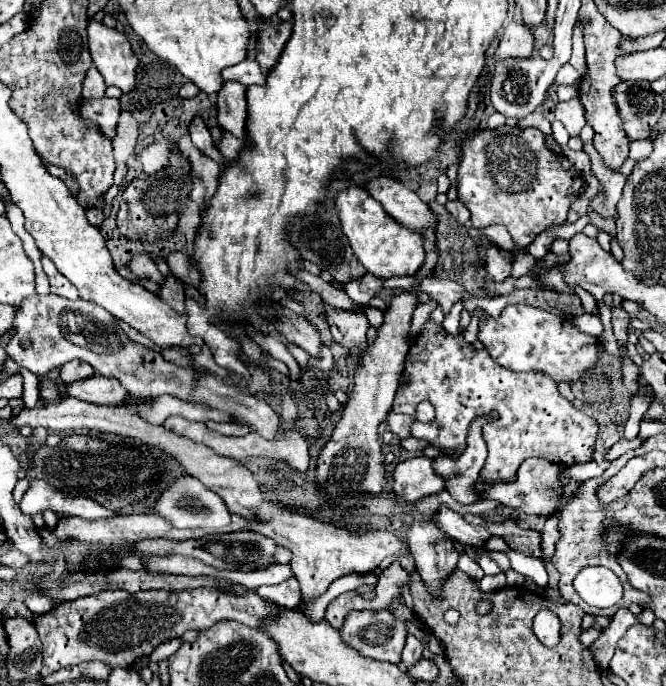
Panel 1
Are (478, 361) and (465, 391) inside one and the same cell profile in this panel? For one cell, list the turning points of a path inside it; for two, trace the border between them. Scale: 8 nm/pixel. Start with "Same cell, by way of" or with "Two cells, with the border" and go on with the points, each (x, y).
Same cell, by way of (464, 390)

